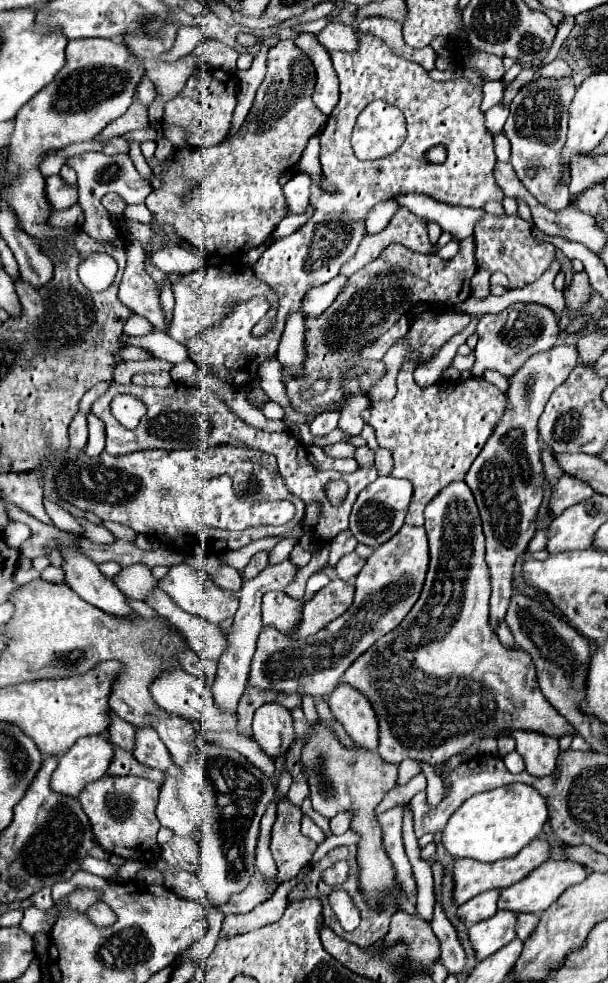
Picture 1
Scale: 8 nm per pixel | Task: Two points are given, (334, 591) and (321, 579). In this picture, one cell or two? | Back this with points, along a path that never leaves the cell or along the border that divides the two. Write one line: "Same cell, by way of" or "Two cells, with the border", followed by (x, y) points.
Two cells, with the border (304, 603), (311, 601), (316, 596), (316, 593), (320, 591), (321, 588), (326, 587), (326, 585), (330, 583), (333, 577)

